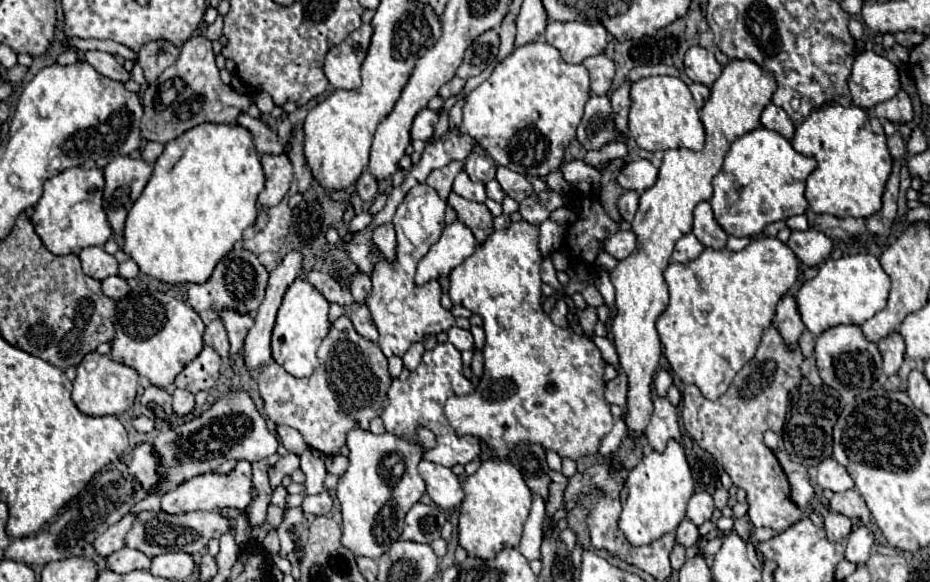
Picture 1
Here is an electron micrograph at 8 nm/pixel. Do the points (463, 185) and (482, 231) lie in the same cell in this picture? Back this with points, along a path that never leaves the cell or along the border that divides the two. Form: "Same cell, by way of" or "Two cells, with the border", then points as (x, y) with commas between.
Two cells, with the border (453, 191), (456, 194), (462, 196), (462, 198), (467, 198), (468, 200), (475, 200), (476, 202), (484, 203)

